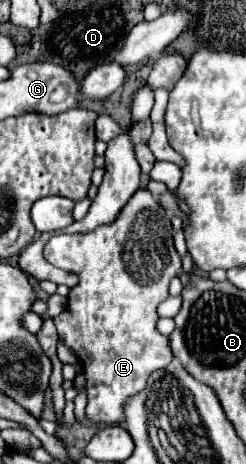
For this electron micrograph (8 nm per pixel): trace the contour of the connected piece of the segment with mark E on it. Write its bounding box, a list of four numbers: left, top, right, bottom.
[44,189,182,423]

